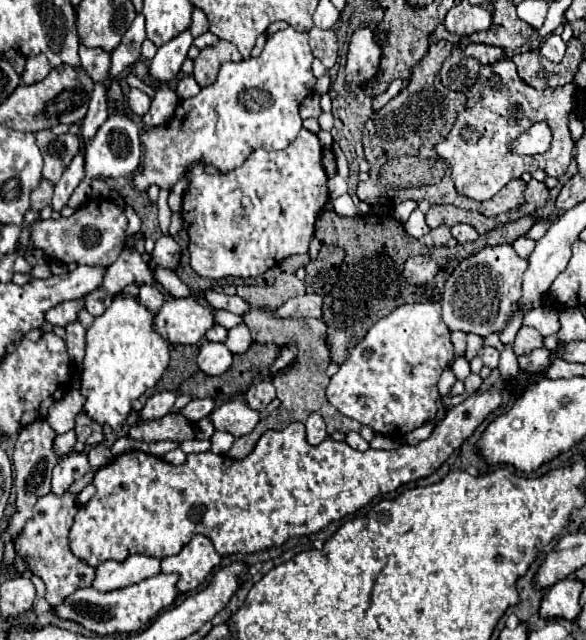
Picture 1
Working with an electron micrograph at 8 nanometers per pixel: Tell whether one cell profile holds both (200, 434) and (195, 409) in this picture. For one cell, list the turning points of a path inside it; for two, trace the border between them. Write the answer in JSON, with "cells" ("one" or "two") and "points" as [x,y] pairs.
{"cells":"two","points":[[195,424],[199,422],[199,420],[202,420],[204,417],[210,415]]}

